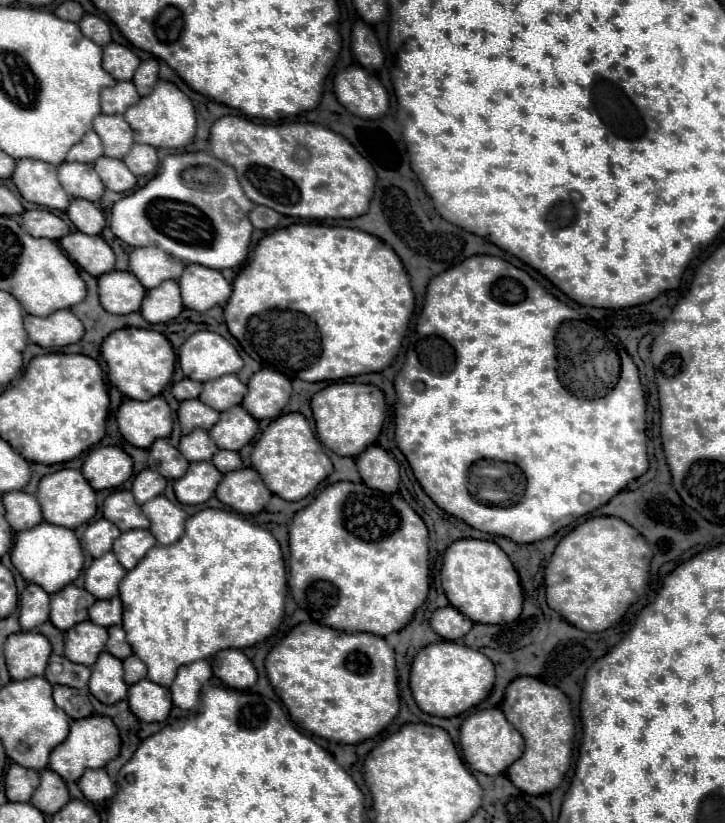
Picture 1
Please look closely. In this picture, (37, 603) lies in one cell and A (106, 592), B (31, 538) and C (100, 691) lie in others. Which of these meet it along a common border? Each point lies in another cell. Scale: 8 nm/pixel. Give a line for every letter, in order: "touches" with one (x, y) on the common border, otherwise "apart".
A: apart
B: touches (40, 586)
C: apart

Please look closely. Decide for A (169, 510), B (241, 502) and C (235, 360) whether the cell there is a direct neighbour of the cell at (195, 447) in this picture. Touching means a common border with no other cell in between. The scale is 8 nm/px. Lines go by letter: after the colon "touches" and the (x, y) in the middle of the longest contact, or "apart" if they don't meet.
A: apart
B: apart
C: apart

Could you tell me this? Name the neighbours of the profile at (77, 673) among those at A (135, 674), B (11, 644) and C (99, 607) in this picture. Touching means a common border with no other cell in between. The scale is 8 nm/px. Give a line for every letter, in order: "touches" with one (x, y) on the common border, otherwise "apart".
A: apart
B: touches (47, 664)
C: apart

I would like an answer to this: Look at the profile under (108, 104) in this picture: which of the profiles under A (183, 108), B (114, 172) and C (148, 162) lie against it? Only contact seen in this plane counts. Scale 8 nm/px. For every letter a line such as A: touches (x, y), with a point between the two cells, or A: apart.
A: touches (132, 104)
B: apart
C: apart

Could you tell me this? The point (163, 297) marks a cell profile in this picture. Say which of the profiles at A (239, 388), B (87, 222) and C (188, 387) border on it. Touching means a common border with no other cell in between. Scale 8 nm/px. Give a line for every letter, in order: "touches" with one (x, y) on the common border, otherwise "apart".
A: apart
B: apart
C: apart

